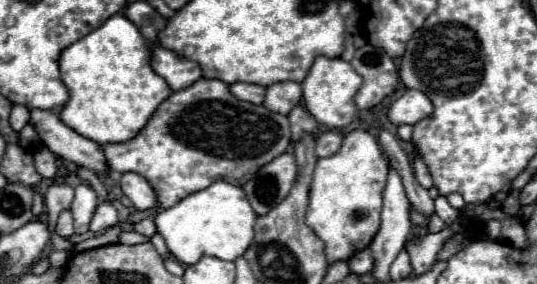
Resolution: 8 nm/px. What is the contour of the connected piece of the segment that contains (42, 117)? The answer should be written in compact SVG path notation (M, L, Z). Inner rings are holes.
M31 110L31 122L35 124L43 144L57 156L75 162L77 166L89 168L97 174L107 174L105 154L101 154L101 144L89 138L83 138L73 128L65 126L57 112L53 110Z

